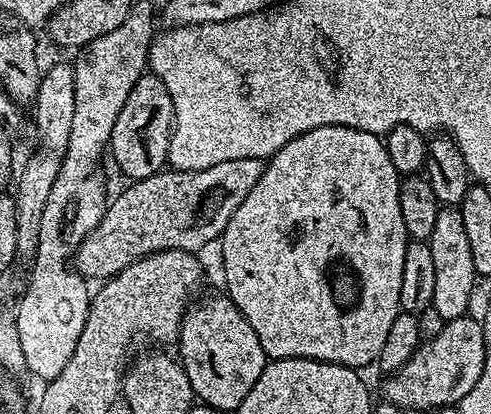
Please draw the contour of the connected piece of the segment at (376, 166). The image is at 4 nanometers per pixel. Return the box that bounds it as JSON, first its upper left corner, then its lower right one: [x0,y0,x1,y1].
[221,126,409,370]

